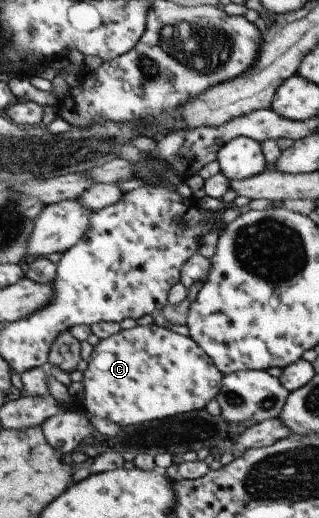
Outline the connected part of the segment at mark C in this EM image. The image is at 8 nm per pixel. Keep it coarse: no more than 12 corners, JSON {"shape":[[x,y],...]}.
{"shape":[[189,335],[94,347],[82,407],[122,426],[203,411],[219,365]]}

